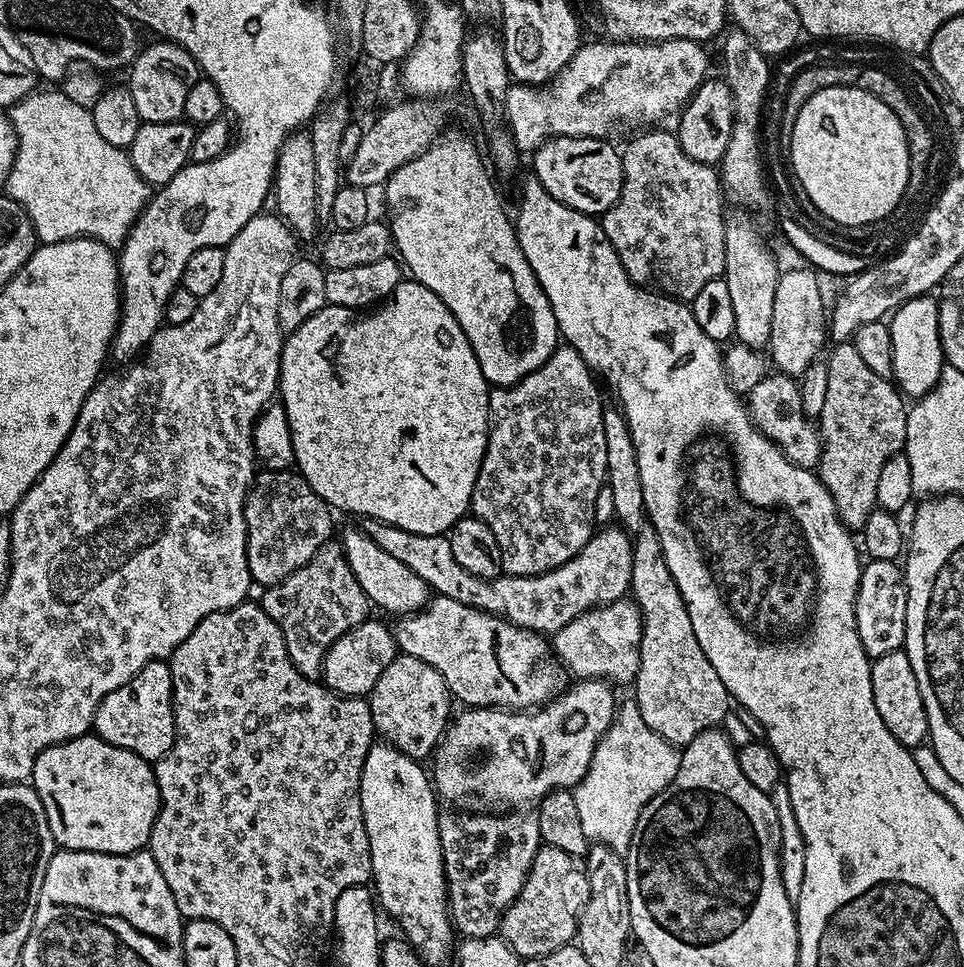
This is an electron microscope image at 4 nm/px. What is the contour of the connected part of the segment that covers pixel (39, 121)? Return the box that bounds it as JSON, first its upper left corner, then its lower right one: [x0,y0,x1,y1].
[6,90,150,246]

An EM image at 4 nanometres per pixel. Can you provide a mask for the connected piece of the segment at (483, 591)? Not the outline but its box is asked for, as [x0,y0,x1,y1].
[362,519,633,634]

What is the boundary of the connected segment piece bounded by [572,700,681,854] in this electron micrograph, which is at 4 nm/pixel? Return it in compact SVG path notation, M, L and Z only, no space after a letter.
M634 700L619 705L615 719L595 748L586 775L573 789L582 828L591 841L627 853L642 809L673 781L681 751L650 729Z

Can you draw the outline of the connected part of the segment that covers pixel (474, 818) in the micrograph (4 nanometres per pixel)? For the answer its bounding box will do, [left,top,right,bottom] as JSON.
[441,810,542,939]

